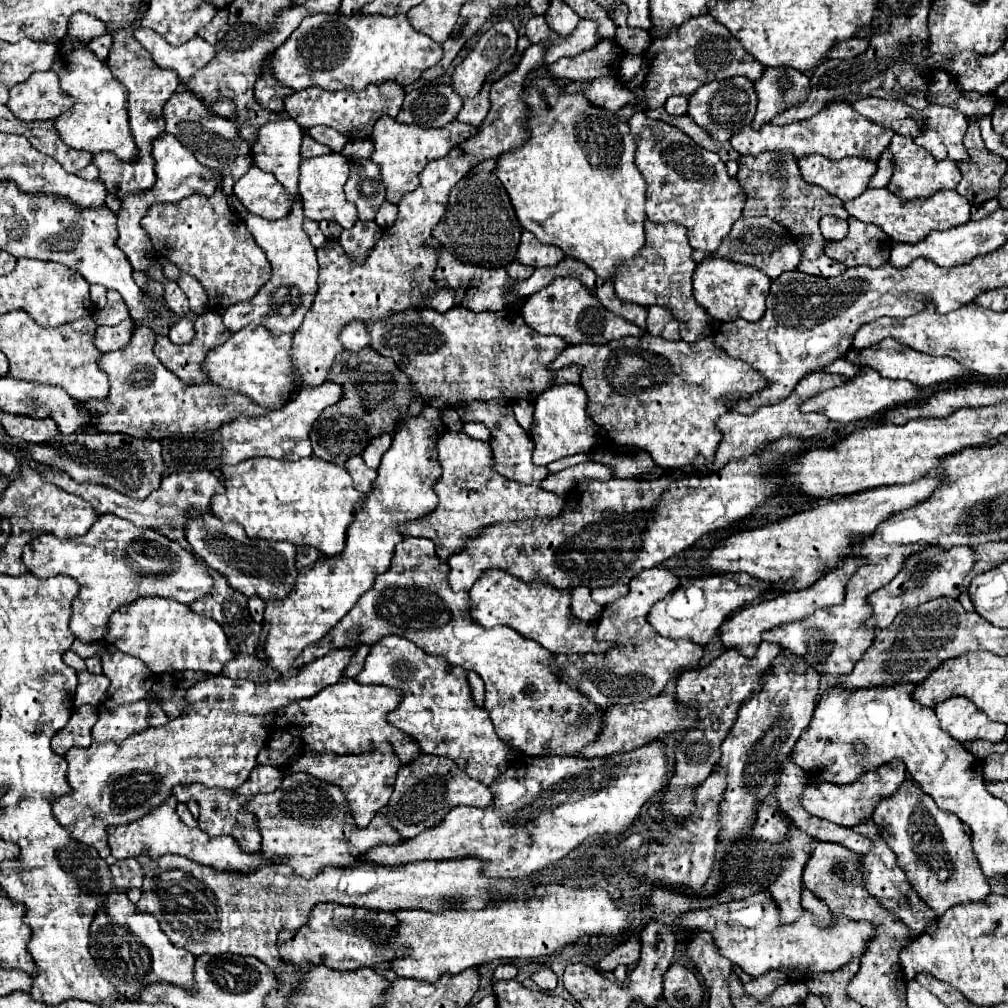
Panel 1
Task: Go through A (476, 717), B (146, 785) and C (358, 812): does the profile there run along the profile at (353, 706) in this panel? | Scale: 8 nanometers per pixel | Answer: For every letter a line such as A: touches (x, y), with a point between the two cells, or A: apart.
A: touches (392, 710)
B: touches (297, 700)
C: touches (359, 753)

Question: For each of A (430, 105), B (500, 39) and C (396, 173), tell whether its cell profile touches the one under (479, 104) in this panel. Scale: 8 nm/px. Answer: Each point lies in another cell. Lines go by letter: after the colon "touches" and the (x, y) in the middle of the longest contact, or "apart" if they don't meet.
A: touches (461, 109)
B: touches (476, 94)
C: touches (467, 123)

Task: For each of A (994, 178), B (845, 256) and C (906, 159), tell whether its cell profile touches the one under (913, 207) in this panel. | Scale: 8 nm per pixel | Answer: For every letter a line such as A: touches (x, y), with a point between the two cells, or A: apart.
A: touches (963, 197)
B: touches (873, 224)
C: touches (917, 199)

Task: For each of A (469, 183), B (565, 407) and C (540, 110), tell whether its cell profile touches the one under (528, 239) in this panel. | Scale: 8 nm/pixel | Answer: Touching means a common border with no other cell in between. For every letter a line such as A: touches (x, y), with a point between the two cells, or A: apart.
A: touches (519, 241)
B: apart
C: touches (544, 242)

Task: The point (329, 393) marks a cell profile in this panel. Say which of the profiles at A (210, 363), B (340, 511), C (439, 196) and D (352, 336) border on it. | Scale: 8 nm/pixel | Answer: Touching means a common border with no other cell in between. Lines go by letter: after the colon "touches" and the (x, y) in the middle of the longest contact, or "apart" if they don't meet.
A: touches (286, 401)
B: touches (266, 457)
C: touches (310, 386)
D: apart

